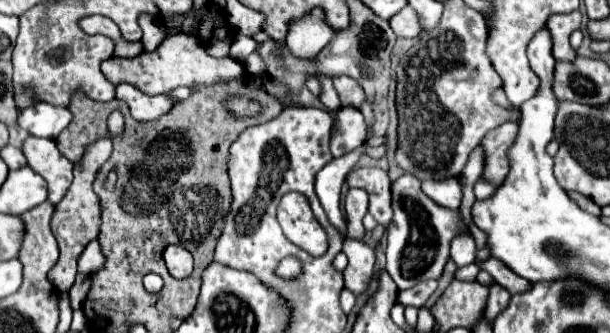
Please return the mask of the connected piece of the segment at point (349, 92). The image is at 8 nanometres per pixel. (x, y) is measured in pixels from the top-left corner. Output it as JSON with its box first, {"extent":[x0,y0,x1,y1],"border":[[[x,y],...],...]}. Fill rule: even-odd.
{"extent":[334,75,364,107],"border":[[[346,75],[336,77],[334,87],[336,87],[338,97],[344,107],[360,107],[360,103],[364,101],[364,91],[352,77],[346,77]]]}

